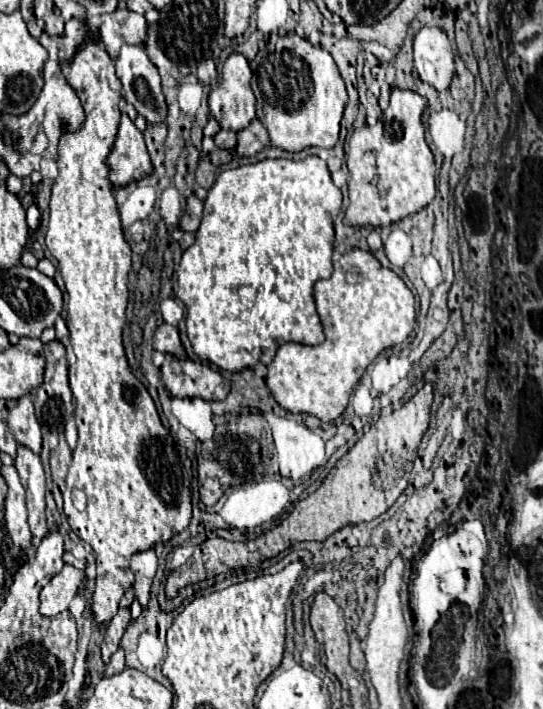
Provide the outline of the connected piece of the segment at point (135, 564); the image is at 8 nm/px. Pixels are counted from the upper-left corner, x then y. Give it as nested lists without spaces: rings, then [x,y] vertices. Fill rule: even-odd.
[[[149,548],[149,550],[143,550],[143,552],[133,554],[131,572],[135,574],[135,584],[133,584],[135,596],[141,602],[141,606],[147,608],[151,582],[153,582],[155,572],[157,572],[157,554],[155,554],[155,550]]]

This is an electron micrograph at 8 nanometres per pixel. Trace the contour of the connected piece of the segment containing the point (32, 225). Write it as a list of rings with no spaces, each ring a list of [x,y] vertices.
[[[31,204],[27,208],[27,224],[29,224],[29,230],[35,232],[39,228],[39,222],[41,222],[41,212],[39,212],[37,204]]]

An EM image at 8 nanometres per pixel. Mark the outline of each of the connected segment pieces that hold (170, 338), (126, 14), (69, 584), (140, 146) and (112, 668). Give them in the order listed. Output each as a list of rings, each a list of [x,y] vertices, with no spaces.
[[[165,322],[155,331],[153,348],[155,348],[155,350],[161,350],[161,352],[169,352],[169,354],[173,354],[173,356],[177,356],[177,358],[181,358],[181,360],[187,358],[183,344],[181,344],[181,340],[179,340],[177,328],[171,326],[171,324],[165,324]]]
[[[115,10],[101,16],[103,24],[99,28],[99,38],[111,58],[119,54],[123,44],[143,44],[147,34],[147,20],[131,10]]]
[[[65,564],[65,568],[51,578],[51,582],[41,590],[41,614],[45,618],[53,618],[59,612],[67,610],[71,600],[77,596],[79,586],[83,582],[81,570]]]
[[[127,114],[121,116],[117,140],[107,162],[111,168],[111,182],[115,188],[131,180],[139,180],[151,170],[151,160],[143,142],[143,134],[129,120]]]
[[[117,650],[117,652],[111,656],[109,664],[105,666],[105,676],[115,676],[115,674],[119,674],[119,672],[123,672],[123,670],[125,670],[123,650]]]

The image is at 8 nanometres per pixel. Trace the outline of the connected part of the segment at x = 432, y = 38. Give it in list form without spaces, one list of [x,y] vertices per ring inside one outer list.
[[[421,28],[413,40],[413,58],[419,78],[435,90],[447,90],[455,74],[453,52],[441,28]]]

